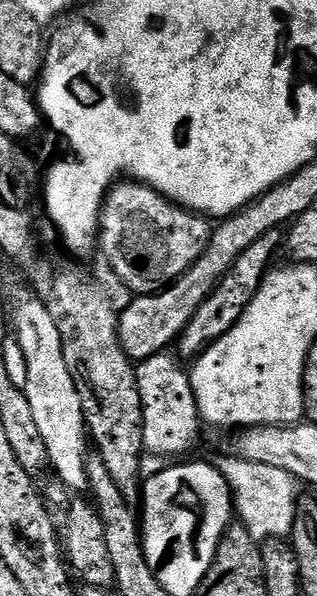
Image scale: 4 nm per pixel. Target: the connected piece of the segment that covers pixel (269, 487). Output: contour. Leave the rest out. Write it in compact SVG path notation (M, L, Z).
M237 454L220 457L219 460L216 460L216 466L230 487L237 519L247 528L252 538L259 542L265 542L271 538L289 537L294 525L294 511L300 499L300 491L298 492L300 481L296 477L288 474L288 470L280 470L280 467L242 460Z

